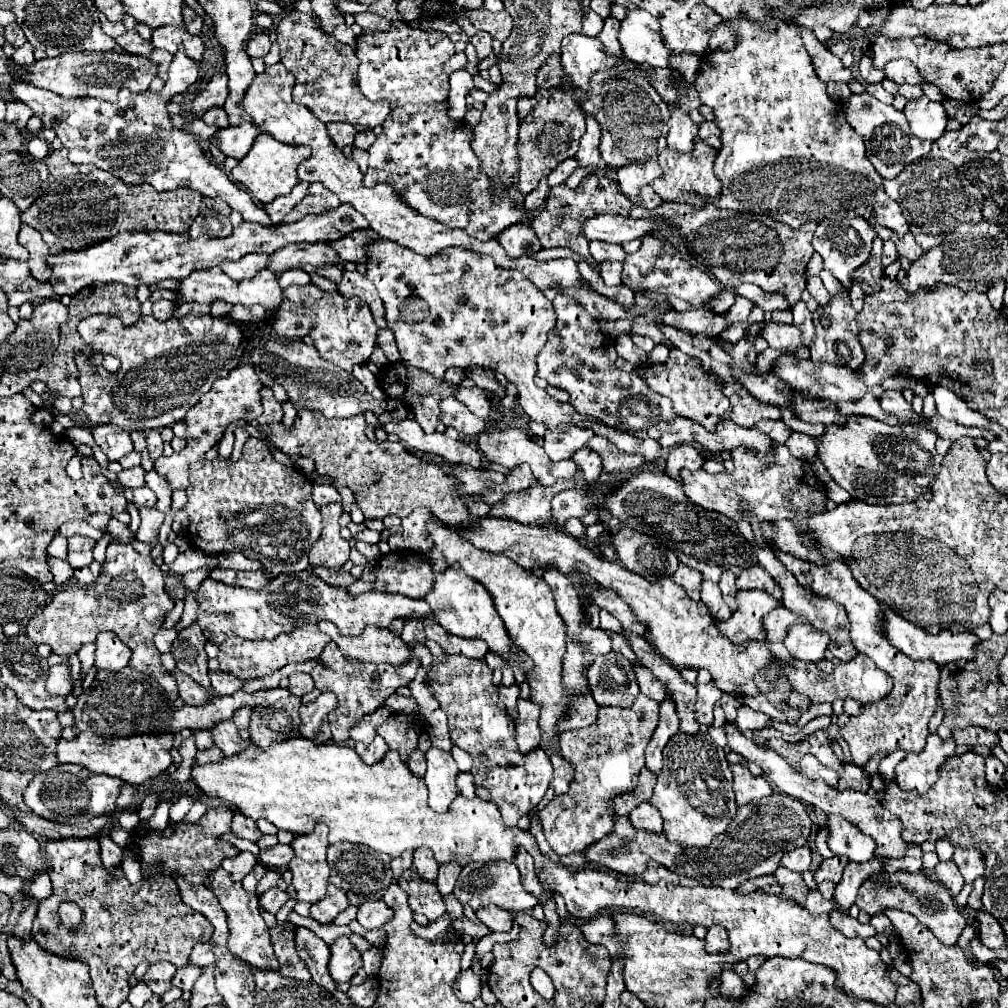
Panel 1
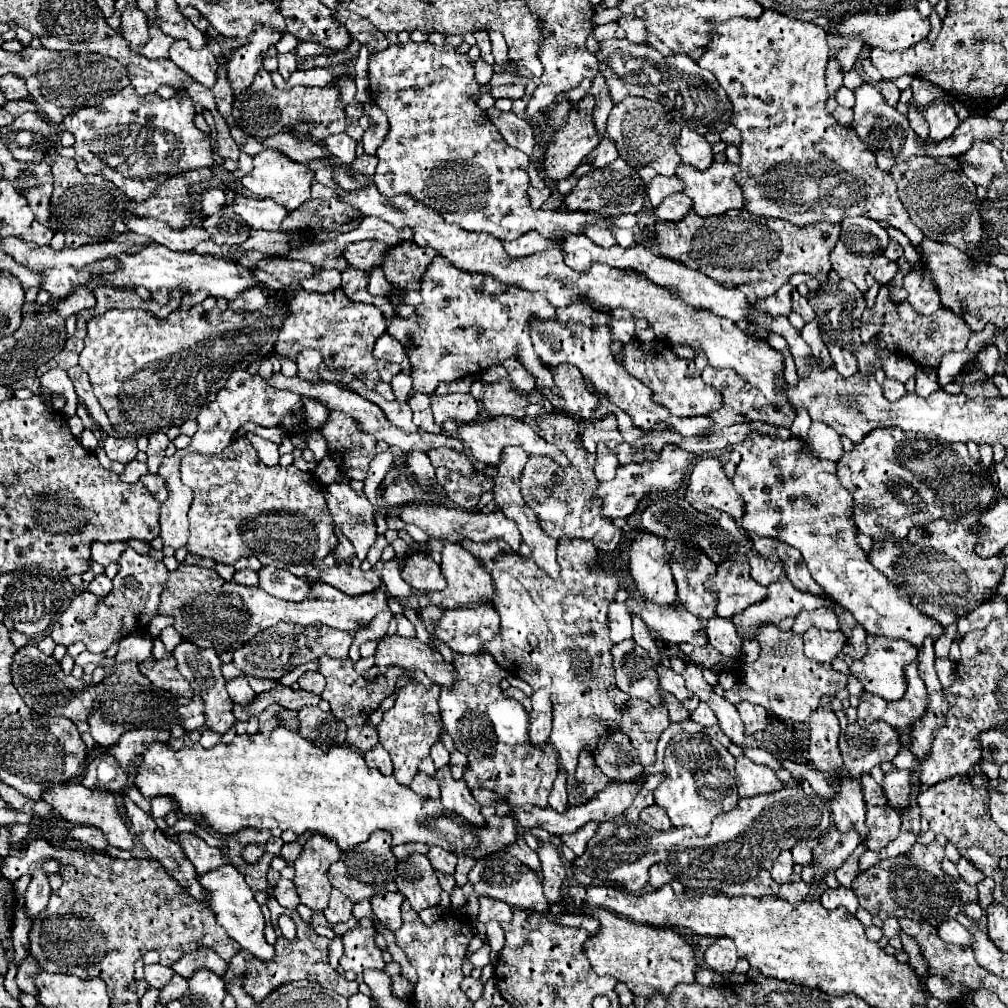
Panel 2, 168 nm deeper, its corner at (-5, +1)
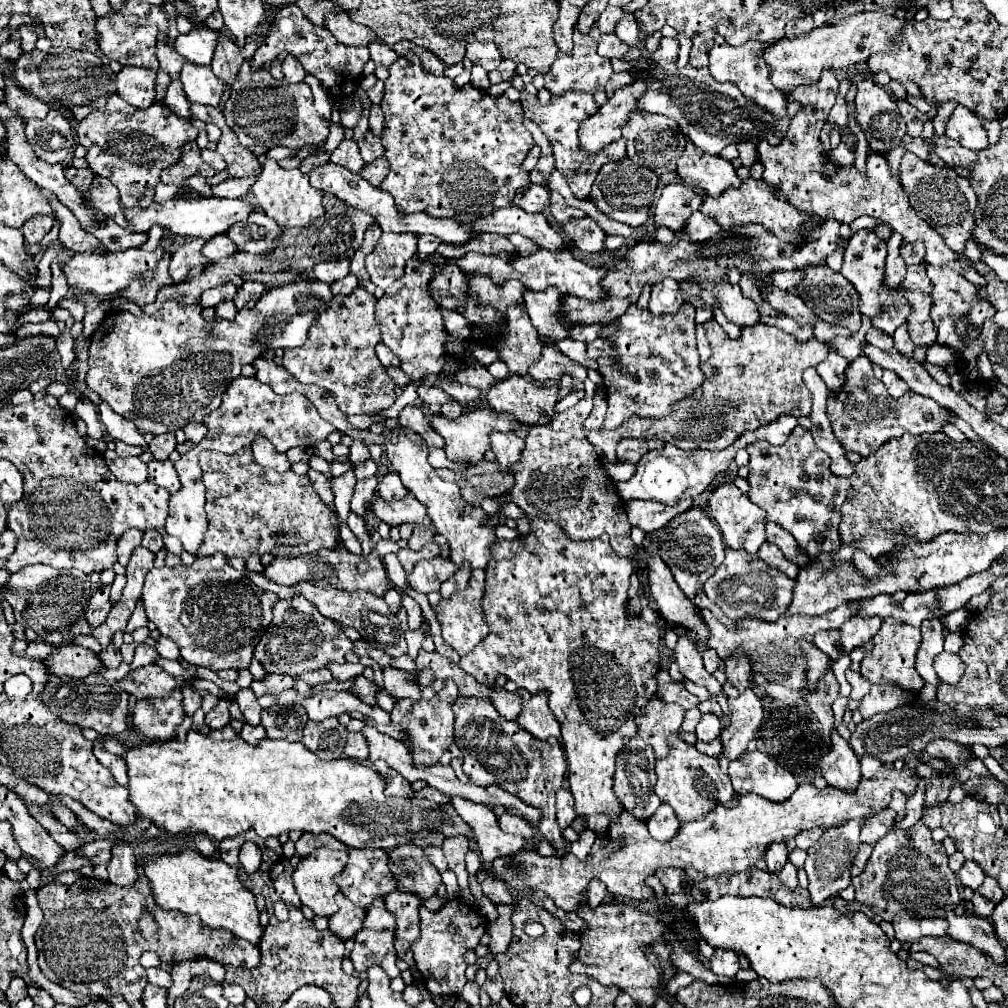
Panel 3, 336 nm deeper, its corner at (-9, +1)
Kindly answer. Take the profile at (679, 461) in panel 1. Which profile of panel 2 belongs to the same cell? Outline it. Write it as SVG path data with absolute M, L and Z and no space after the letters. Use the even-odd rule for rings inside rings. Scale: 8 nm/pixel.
M700 457L696 461L696 465L692 467L688 479L686 479L686 499L690 501L690 505L694 505L700 511L708 511L714 517L718 517L720 511L728 513L736 523L740 521L742 513L744 513L744 503L738 497L738 493L734 491L732 483L728 481L728 477L722 471L722 463L714 457Z

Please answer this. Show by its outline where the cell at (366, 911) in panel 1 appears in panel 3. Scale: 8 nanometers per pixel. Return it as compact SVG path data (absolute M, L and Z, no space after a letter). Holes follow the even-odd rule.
M394 891L394 893L386 895L386 907L390 909L390 913L396 915L396 941L394 941L394 945L398 951L398 959L408 963L410 969L414 969L410 945L420 937L420 929L418 929L420 905L422 905L422 901L418 901L418 897L414 897L414 893Z

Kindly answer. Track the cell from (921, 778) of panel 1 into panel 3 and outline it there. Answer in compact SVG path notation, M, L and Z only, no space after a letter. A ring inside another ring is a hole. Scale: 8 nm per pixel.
M894 793L892 795L892 801L890 801L890 809L894 809L896 811L896 821L900 821L902 817L904 817L904 805L906 805L906 795L904 793Z

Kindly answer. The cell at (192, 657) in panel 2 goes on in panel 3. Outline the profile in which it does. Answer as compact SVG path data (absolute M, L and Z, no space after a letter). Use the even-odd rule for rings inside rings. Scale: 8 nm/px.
M220 699L218 707L212 709L210 713L206 713L206 721L204 723L210 729L222 729L224 725L228 725L230 723L230 713L228 713L230 703L232 703L232 699Z

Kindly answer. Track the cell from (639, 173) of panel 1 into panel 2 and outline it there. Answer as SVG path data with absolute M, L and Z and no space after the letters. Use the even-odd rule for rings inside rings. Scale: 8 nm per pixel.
M656 175L648 185L646 185L646 195L652 203L652 207L658 207L662 203L662 199L670 193L678 193L682 191L682 179L678 175L672 177L664 177L664 175Z

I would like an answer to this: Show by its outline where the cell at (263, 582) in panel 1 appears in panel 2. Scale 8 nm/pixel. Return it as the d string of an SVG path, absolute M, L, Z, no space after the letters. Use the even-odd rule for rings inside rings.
M266 565L258 571L258 587L286 601L302 601L308 597L308 583L304 579L298 579L288 569L278 569L274 565Z

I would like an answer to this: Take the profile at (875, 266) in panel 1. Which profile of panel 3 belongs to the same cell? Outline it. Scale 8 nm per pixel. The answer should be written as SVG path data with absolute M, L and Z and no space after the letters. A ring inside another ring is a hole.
M910 265L908 267L908 273L906 273L902 287L912 289L912 291L920 291L920 293L926 293L926 295L932 293L932 281L928 279L926 269L922 265Z

